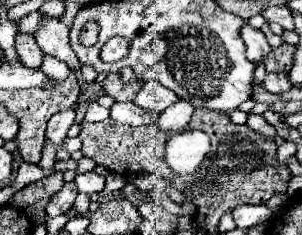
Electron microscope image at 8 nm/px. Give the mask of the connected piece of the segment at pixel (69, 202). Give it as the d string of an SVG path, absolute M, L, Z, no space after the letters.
M65 183L61 191L57 191L51 201L47 203L47 215L49 217L57 217L65 211L69 211L75 203L75 197L77 197L77 185L75 183Z

